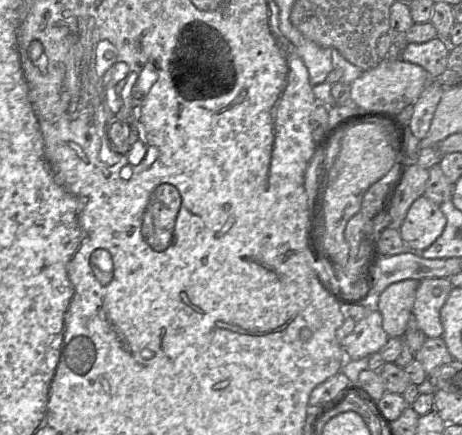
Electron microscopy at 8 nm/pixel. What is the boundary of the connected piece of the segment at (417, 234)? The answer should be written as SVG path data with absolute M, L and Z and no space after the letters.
M423 195L412 203L398 231L408 248L420 253L434 243L445 225L439 206Z

